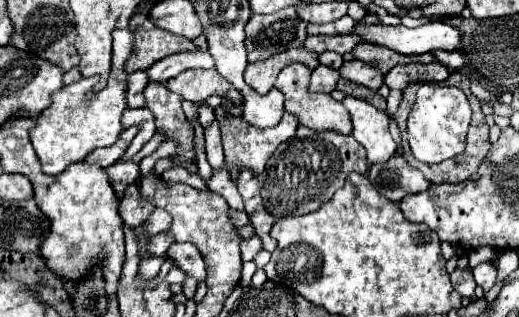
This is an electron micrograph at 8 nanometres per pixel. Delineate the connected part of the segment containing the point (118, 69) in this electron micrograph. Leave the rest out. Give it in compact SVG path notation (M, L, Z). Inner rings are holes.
M129 27L113 31L113 61L111 61L111 75L109 75L105 89L93 91L99 77L85 77L53 93L51 107L39 113L37 125L31 131L31 143L47 175L59 175L69 165L83 161L93 149L113 145L117 137L123 133L121 115L127 109L125 63L133 55L133 41L135 37ZM89 93L93 95L89 97Z

